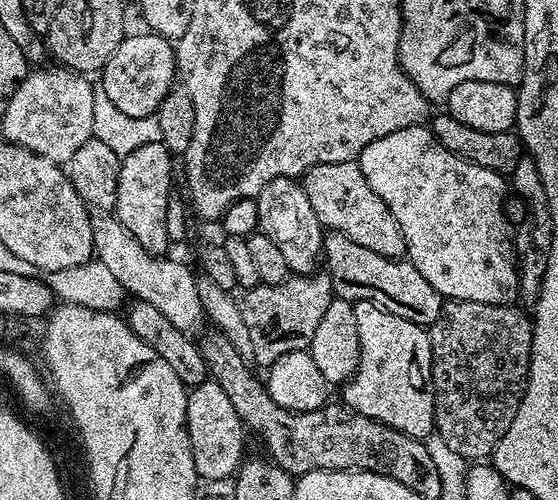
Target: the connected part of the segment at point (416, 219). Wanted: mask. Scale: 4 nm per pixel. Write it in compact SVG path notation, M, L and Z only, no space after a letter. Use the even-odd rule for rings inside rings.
M425 125L399 129L395 133L387 133L387 137L379 137L379 141L371 141L371 145L367 145L361 150L359 162L363 177L367 177L367 185L371 185L371 189L375 189L375 193L379 193L379 197L383 197L387 209L391 209L391 213L403 233L405 255L408 262L413 263L415 269L419 269L419 273L423 273L423 277L427 277L427 281L431 281L431 285L435 285L435 289L442 297L449 301L462 299L476 303L504 303L506 305L512 304L518 298L517 264L513 253L513 240L509 236L511 223L510 220L505 220L506 176L495 173L491 169L483 169L483 165L475 165L471 161L460 159L455 153L443 149L443 145L439 145L432 130Z

